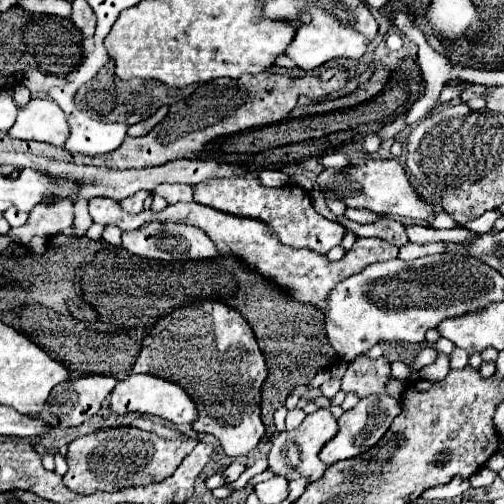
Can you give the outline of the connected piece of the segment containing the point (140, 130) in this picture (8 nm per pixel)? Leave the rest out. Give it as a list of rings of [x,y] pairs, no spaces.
[[[161,107],[161,109],[159,109],[155,115],[151,115],[149,119],[131,125],[131,127],[127,129],[127,135],[129,135],[129,137],[141,137],[141,135],[147,135],[147,133],[149,133],[149,131],[151,131],[165,115],[167,115],[167,107]]]

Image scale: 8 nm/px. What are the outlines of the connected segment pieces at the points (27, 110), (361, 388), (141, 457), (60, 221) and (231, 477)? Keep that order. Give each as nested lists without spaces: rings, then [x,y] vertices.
[[[39,97],[19,109],[9,135],[13,139],[35,139],[51,145],[65,145],[69,137],[69,123],[61,107],[51,97]]]
[[[357,357],[349,363],[349,369],[343,377],[341,389],[345,393],[355,393],[359,399],[369,395],[387,395],[387,383],[391,379],[391,367],[385,357],[367,359]]]
[[[119,427],[119,429],[113,429],[113,431],[103,431],[103,433],[79,437],[69,445],[69,455],[67,455],[69,471],[65,473],[63,481],[71,491],[83,493],[83,495],[91,495],[95,491],[117,491],[117,489],[125,489],[125,487],[159,483],[165,477],[175,473],[175,469],[181,465],[181,461],[195,449],[195,445],[197,445],[197,439],[191,439],[187,435],[181,437],[181,439],[167,441],[167,439],[157,437],[155,433],[141,431],[141,429],[135,429],[135,427]]]
[[[69,201],[49,203],[45,207],[41,205],[39,215],[31,215],[29,221],[25,223],[25,235],[27,237],[33,237],[33,235],[41,235],[41,237],[57,235],[63,229],[71,227],[73,219],[75,219],[73,203],[69,203]]]
[[[233,462],[224,472],[223,477],[226,480],[226,483],[232,483],[236,481],[240,475],[244,472],[246,469],[245,465],[242,465],[237,462]]]

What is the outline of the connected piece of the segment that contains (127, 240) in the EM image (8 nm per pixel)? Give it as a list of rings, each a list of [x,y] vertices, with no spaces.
[[[149,223],[135,231],[123,233],[123,247],[139,257],[161,259],[161,261],[191,261],[191,259],[213,259],[219,255],[215,243],[199,229],[191,225],[175,223]]]

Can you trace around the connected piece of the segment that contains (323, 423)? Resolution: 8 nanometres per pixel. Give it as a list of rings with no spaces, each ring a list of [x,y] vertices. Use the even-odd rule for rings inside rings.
[[[319,409],[313,415],[307,415],[305,421],[293,429],[293,431],[283,431],[273,439],[273,447],[269,453],[269,471],[275,475],[281,475],[289,481],[297,479],[297,477],[307,477],[311,483],[321,479],[327,465],[319,459],[319,449],[333,439],[333,435],[337,435],[337,421],[333,419],[329,409]]]

